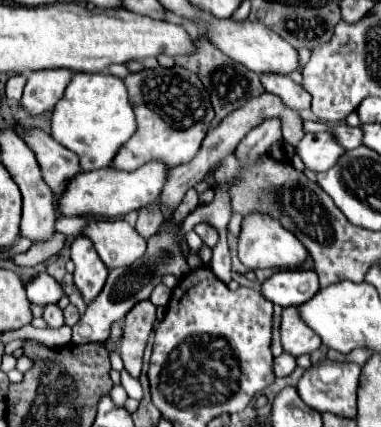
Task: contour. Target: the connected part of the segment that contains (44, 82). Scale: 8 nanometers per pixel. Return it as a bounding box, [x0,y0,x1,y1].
[21,69,73,115]

